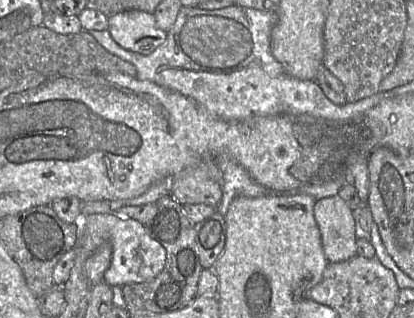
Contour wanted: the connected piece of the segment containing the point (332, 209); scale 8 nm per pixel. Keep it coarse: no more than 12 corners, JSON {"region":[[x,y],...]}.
{"region":[[338,193],[314,217],[329,263],[357,255],[352,211]]}

